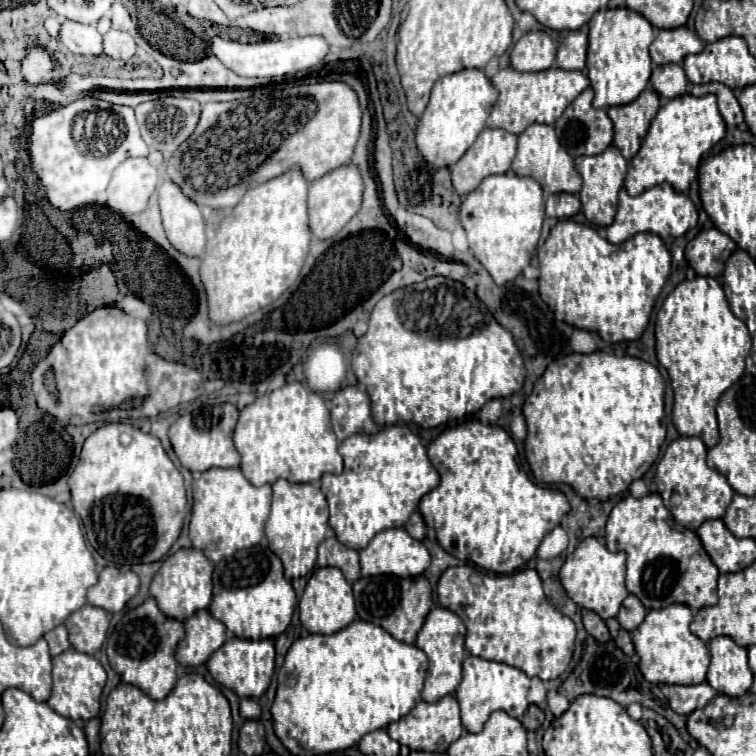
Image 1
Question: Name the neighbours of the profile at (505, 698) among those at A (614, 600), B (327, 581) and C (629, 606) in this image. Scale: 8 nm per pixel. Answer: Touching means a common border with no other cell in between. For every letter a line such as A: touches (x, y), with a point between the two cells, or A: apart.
A: apart
B: apart
C: apart

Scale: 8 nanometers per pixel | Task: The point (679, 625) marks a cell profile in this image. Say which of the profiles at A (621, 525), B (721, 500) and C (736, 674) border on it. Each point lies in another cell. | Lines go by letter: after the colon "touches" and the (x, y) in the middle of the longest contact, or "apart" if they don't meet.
A: touches (674, 603)
B: apart
C: touches (710, 661)

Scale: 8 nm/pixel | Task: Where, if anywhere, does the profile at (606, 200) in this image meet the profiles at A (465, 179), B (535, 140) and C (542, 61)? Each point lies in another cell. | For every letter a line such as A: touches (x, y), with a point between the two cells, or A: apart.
A: apart
B: touches (580, 175)
C: apart

